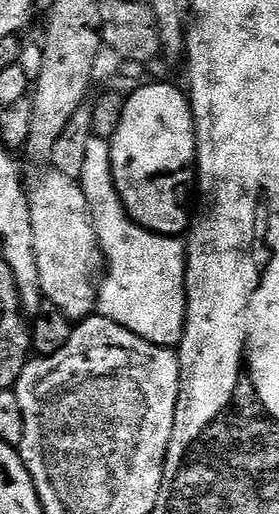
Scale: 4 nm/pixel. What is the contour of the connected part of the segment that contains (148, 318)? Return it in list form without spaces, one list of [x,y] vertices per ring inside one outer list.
[[[92,136],[89,149],[85,152],[85,168],[78,181],[83,187],[87,203],[91,209],[91,223],[99,237],[99,248],[102,261],[107,266],[107,275],[98,283],[99,301],[97,310],[100,315],[141,336],[141,340],[149,340],[154,346],[178,347],[185,332],[187,319],[187,289],[185,288],[185,272],[187,271],[187,248],[184,239],[170,234],[154,234],[141,228],[127,215],[127,209],[119,198],[119,193],[111,171],[111,144],[106,138]]]

